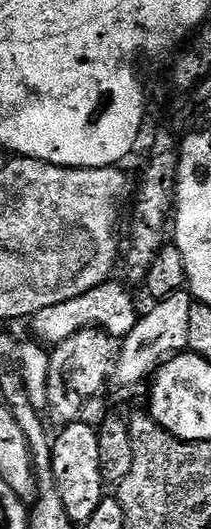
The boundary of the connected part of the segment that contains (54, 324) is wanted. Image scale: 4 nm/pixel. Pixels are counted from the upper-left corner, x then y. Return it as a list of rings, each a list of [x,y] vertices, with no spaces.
[[[112,279],[98,285],[93,291],[81,295],[77,299],[69,299],[65,303],[57,303],[53,307],[45,307],[45,311],[37,311],[30,318],[29,325],[35,328],[35,333],[44,346],[60,345],[65,339],[77,335],[82,329],[97,328],[107,332],[112,339],[122,339],[133,331],[137,320],[135,301],[127,294],[126,284],[118,285],[118,280]]]

